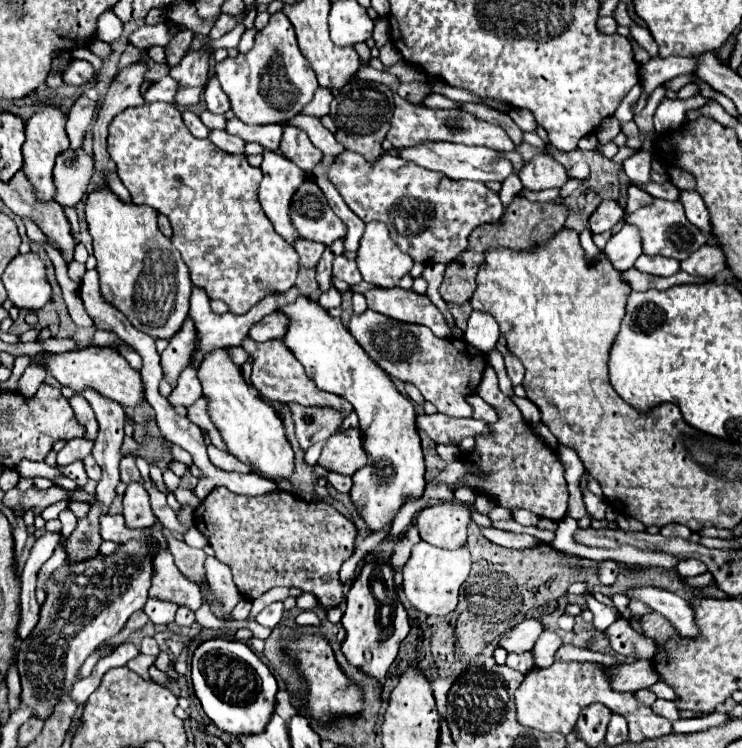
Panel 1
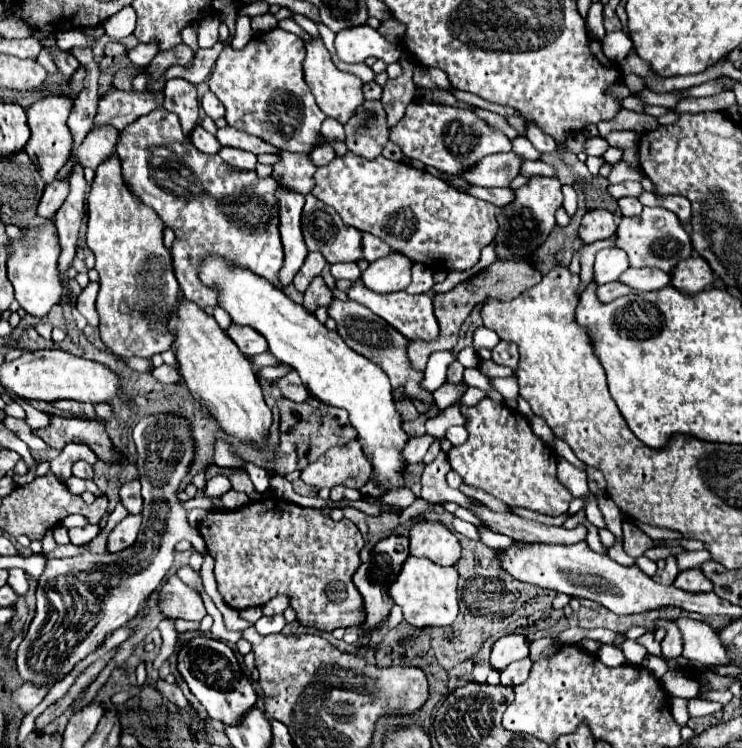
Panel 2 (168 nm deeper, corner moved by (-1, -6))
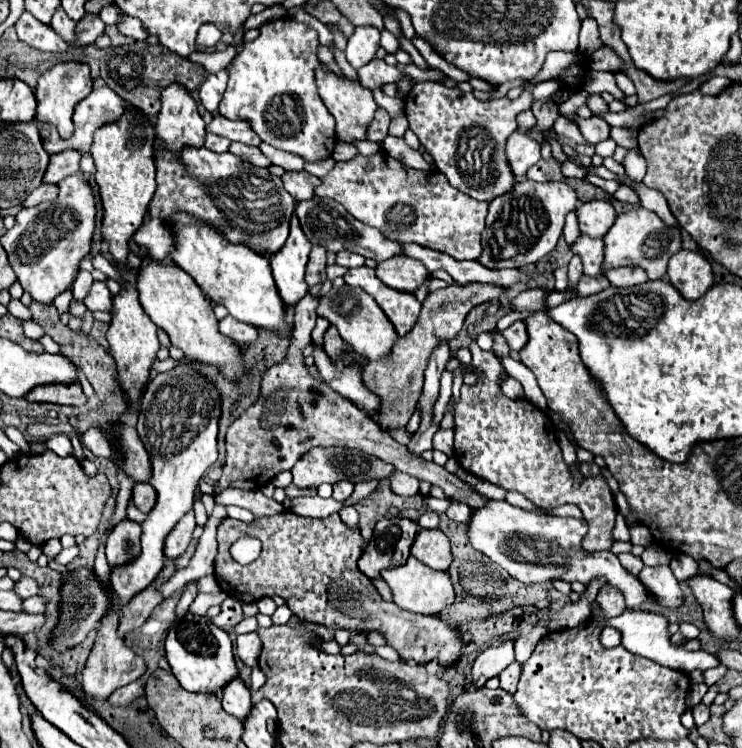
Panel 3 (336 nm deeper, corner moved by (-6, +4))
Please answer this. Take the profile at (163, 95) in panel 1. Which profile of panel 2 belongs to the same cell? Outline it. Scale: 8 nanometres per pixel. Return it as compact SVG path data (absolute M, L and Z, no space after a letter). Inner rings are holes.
M107 92L99 98L99 108L93 118L93 126L113 126L121 132L121 126L133 124L137 118L149 114L151 110L161 106L163 94L149 94L149 92Z

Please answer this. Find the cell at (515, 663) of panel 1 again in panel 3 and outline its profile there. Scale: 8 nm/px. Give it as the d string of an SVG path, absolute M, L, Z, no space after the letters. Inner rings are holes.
M512 662L508 668L504 668L504 670L500 672L500 686L502 686L504 690L508 690L510 694L514 694L520 674L522 674L522 664L520 664L520 662Z

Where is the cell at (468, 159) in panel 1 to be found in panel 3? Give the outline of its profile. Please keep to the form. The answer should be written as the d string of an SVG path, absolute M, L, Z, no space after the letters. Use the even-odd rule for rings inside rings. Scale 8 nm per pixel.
M516 130L506 142L506 158L516 178L526 176L528 168L540 160L540 146L524 132Z

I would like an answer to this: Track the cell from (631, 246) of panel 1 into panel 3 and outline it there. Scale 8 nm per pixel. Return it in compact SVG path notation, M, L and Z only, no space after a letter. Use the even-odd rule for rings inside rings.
M580 236L576 244L572 244L572 252L582 256L584 274L588 276L602 276L602 238Z

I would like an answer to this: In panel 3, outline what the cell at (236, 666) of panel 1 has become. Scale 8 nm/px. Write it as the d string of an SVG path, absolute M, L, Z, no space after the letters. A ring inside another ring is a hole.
M186 614L176 626L172 626L166 636L166 660L172 674L188 692L218 694L226 684L230 684L230 680L238 678L230 636L204 616Z

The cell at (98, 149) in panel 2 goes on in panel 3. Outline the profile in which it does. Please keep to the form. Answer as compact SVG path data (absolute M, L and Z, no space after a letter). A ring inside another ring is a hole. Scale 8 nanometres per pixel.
M60 152L58 156L52 156L50 164L48 164L48 170L44 174L44 182L58 184L62 178L78 172L82 156L84 154L80 154L80 152L64 152L64 154Z

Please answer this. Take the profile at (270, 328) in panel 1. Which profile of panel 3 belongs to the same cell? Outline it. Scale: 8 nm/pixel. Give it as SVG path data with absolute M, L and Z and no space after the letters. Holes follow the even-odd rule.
M226 316L224 320L220 320L220 332L232 338L234 342L242 342L242 344L252 344L258 340L258 330L254 326L238 322L232 316Z

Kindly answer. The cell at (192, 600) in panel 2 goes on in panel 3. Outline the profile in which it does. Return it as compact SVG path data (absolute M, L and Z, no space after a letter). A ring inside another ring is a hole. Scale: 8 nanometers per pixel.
M224 592L220 594L198 594L196 600L190 604L190 614L196 614L196 616L206 616L206 610L210 606L216 606L216 604L222 604L222 600L226 598Z

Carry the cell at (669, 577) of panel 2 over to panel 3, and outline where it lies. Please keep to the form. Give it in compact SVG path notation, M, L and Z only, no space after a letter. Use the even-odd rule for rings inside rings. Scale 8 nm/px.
M656 566L656 568L646 568L650 570L648 576L642 576L640 572L640 580L642 584L654 594L654 598L664 604L664 606L680 606L682 604L682 590L678 580L674 578L670 566Z

